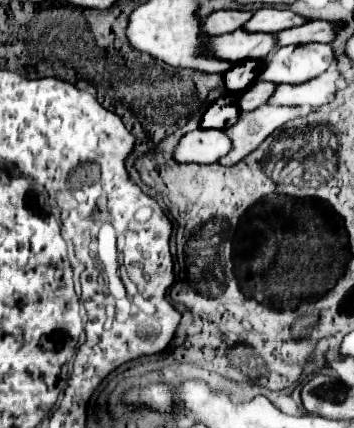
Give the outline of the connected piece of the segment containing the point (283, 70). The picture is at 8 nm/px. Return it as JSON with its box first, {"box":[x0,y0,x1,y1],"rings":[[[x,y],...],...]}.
{"box":[259,43,337,85],"rings":[[[307,43],[297,47],[281,47],[265,59],[265,71],[259,79],[297,85],[325,73],[331,65],[337,65],[331,45]]]}

